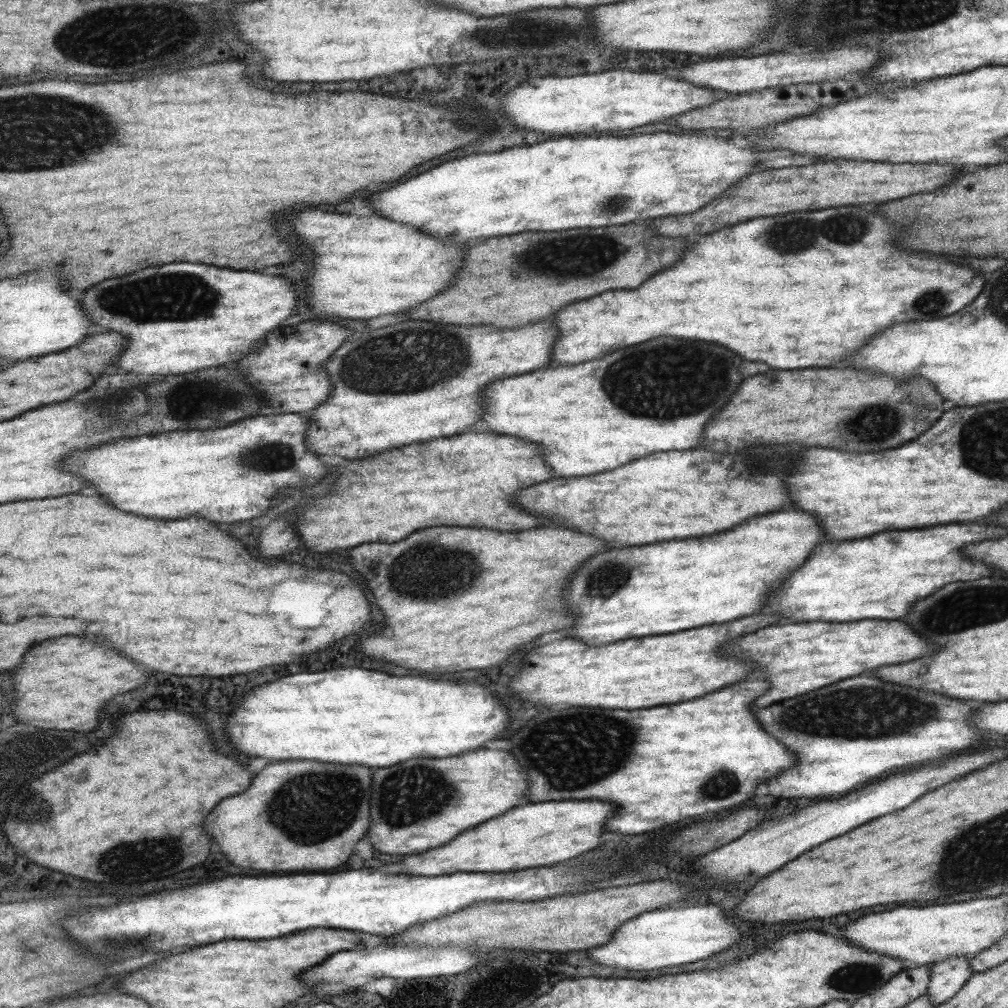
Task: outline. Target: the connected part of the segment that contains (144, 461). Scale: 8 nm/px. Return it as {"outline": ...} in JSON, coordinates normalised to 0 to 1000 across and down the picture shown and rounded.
{"outline":[[[273,411],[234,419],[221,425],[120,435],[98,444],[72,448],[61,463],[84,472],[102,492],[126,508],[170,516],[199,510],[211,518],[241,518],[259,512],[283,486],[287,488],[305,476],[316,476],[326,466],[301,440],[305,413]]]}

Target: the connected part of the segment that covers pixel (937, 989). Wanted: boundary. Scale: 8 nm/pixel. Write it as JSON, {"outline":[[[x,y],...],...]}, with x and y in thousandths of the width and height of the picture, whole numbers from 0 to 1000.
{"outline":[[[947,948],[934,952],[922,960],[922,978],[919,986],[929,999],[947,988],[963,968],[961,951]]]}

